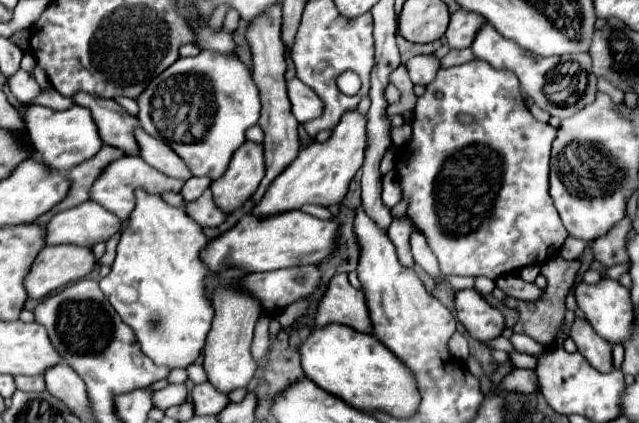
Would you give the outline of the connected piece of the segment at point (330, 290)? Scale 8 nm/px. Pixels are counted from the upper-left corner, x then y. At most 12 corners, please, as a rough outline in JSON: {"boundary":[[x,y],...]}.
{"boundary":[[336,274],[318,302],[316,326],[338,322],[372,334],[364,294]]}

